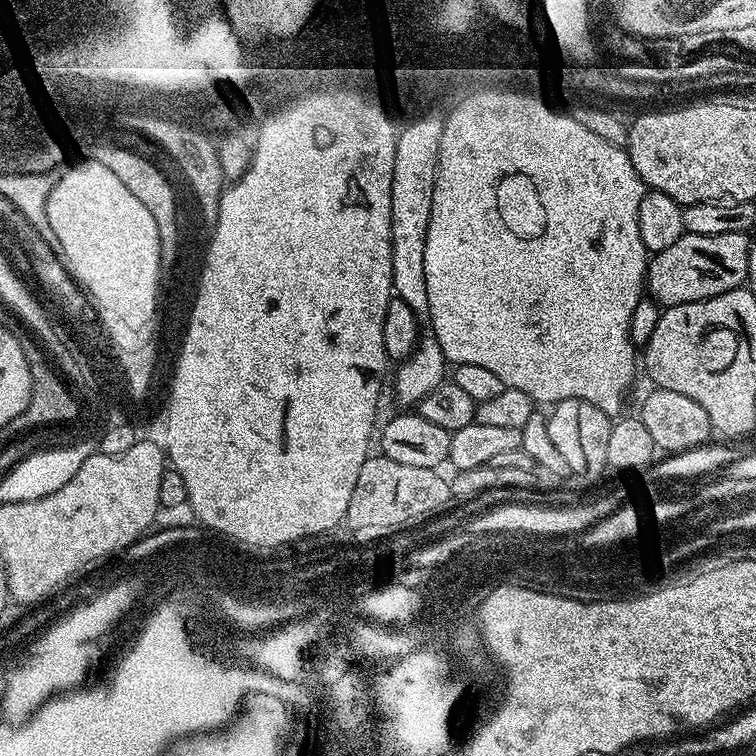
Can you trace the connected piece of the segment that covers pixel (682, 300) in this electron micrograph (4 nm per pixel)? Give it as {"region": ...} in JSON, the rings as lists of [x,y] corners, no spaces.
{"region":[[[685,232],[674,246],[655,253],[648,262],[646,292],[664,308],[698,302],[726,294],[741,287],[748,279],[750,266],[749,233],[690,234]]]}

